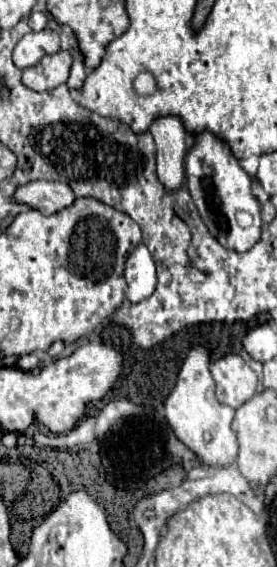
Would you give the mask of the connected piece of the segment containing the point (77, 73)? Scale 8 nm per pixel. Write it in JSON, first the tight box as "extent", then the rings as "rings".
{"extent":[67,47,87,89],"rings":[[[73,47],[73,67],[71,67],[71,75],[67,79],[69,89],[79,89],[79,85],[83,85],[85,77],[87,77],[87,71],[85,71],[85,65],[83,65],[83,57],[81,57],[79,49]]]}

